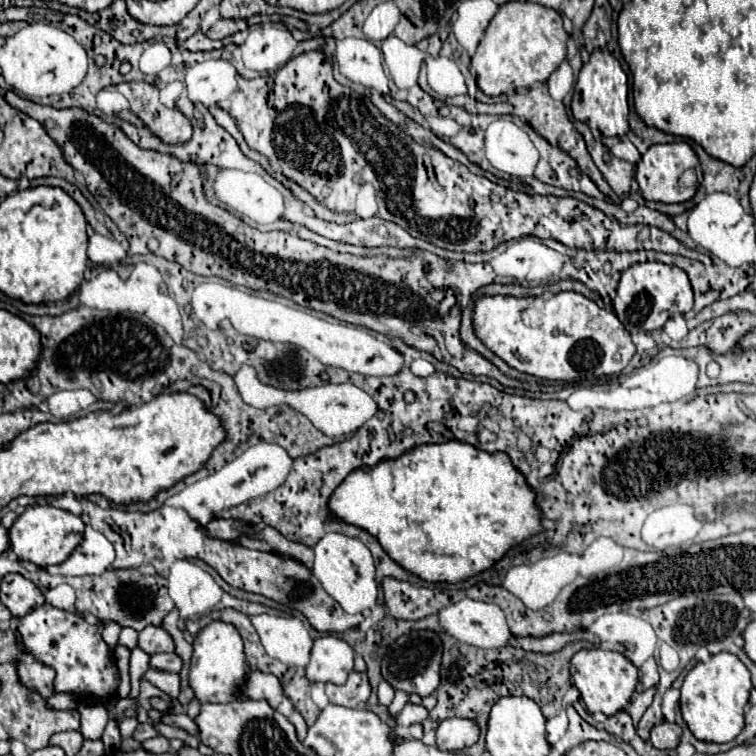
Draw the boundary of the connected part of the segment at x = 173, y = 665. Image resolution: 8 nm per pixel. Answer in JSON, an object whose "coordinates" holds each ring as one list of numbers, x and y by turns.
{"coordinates":[[157,653,157,655,151,655,151,667,179,673,183,667,183,659,177,653]]}

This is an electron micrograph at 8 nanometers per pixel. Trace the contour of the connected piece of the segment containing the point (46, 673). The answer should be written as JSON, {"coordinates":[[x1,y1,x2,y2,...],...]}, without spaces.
{"coordinates":[[31,655,21,657,19,677,21,677,23,685,41,693,47,699,55,695,55,687,53,687,55,669,51,669,49,665,43,665,41,661,35,661,35,657,31,657]]}

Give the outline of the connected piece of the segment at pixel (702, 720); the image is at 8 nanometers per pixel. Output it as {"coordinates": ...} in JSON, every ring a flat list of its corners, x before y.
{"coordinates":[[733,653,711,655,707,663,697,663,681,685,681,715,691,733,701,741,727,743,745,727,745,705,751,691,751,673]]}

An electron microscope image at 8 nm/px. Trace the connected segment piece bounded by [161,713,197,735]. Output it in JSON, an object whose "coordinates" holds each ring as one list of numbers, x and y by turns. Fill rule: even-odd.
{"coordinates":[[177,713,177,715,161,715,161,723,165,725,175,725,181,727,193,735,197,735,197,725,193,723,193,719,187,713]]}

